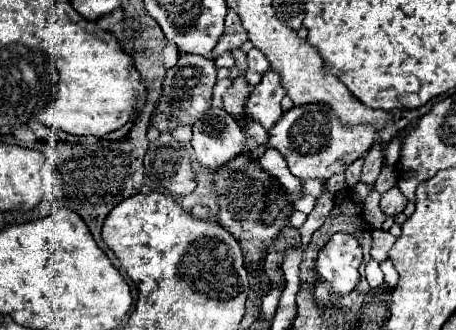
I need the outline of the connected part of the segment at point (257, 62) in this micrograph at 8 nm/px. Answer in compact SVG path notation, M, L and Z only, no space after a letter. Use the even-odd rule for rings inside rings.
M251 49L249 53L247 53L247 61L249 61L249 69L253 69L253 71L257 71L257 73L261 73L261 75L265 75L265 71L269 69L269 61L261 55L261 51L257 51L257 49Z

